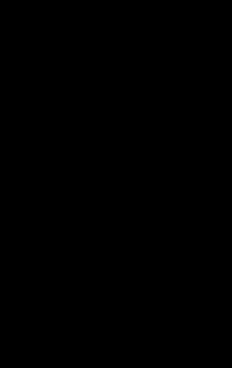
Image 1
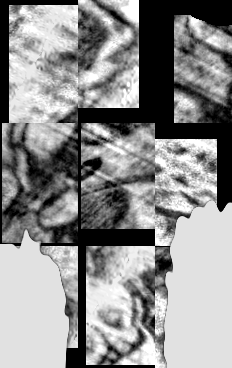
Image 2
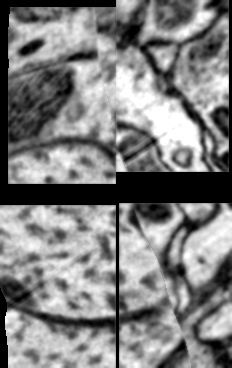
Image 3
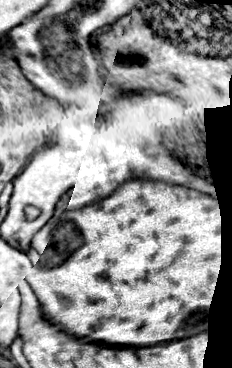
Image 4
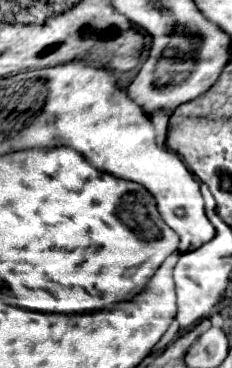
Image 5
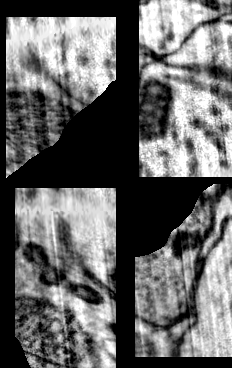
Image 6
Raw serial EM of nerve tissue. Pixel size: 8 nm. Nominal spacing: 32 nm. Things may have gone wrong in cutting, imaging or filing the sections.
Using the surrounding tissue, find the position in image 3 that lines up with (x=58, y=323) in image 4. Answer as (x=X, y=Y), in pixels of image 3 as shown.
(x=155, y=300)

